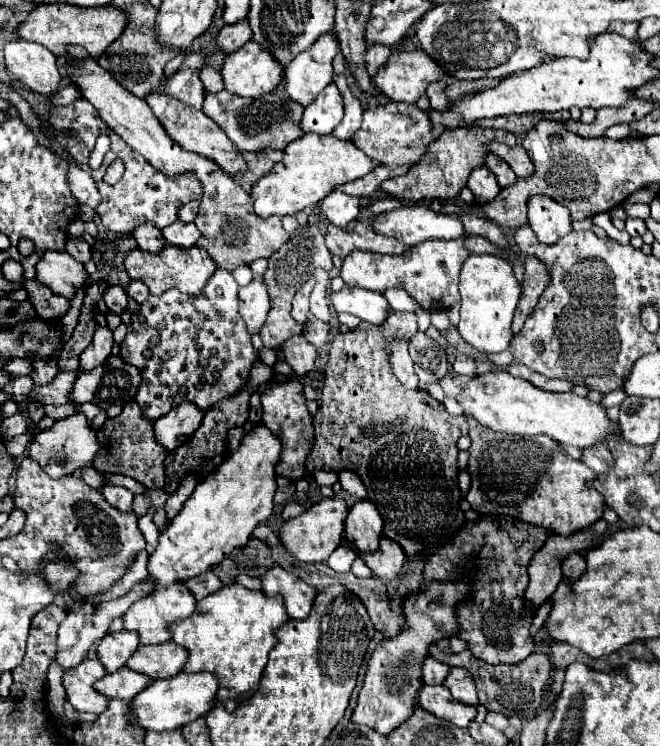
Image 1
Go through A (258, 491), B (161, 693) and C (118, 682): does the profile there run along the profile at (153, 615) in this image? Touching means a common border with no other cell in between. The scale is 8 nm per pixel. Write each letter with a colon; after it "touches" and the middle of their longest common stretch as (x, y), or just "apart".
A: touches (169, 584)
B: apart
C: apart

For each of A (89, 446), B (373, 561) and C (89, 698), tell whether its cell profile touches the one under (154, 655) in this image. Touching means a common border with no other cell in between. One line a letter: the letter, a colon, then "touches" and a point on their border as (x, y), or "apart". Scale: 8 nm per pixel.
A: apart
B: apart
C: apart

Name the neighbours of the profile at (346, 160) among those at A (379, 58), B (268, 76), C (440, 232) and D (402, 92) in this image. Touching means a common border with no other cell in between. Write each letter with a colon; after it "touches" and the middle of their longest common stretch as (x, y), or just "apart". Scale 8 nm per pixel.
A: apart
B: apart
C: apart
D: apart

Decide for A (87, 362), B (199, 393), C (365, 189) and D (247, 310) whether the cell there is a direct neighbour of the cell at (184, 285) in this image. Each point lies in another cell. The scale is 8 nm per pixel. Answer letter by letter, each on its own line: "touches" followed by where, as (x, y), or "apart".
A: apart
B: touches (182, 291)
C: apart
D: apart

